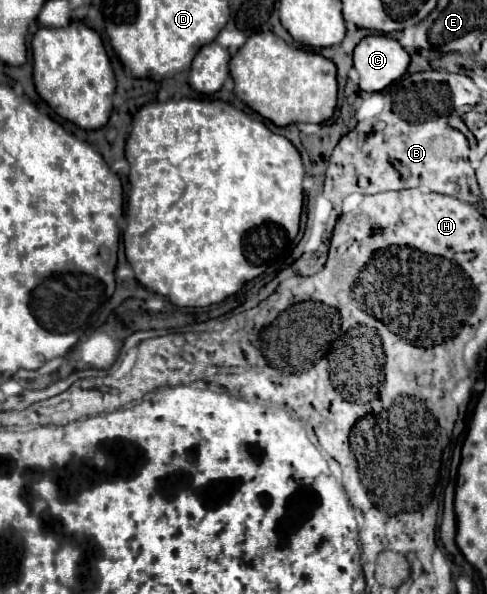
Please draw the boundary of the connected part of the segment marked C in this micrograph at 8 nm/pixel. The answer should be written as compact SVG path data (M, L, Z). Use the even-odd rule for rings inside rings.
M367 35L355 47L355 69L363 91L383 91L389 83L403 77L409 67L407 51L387 35Z

